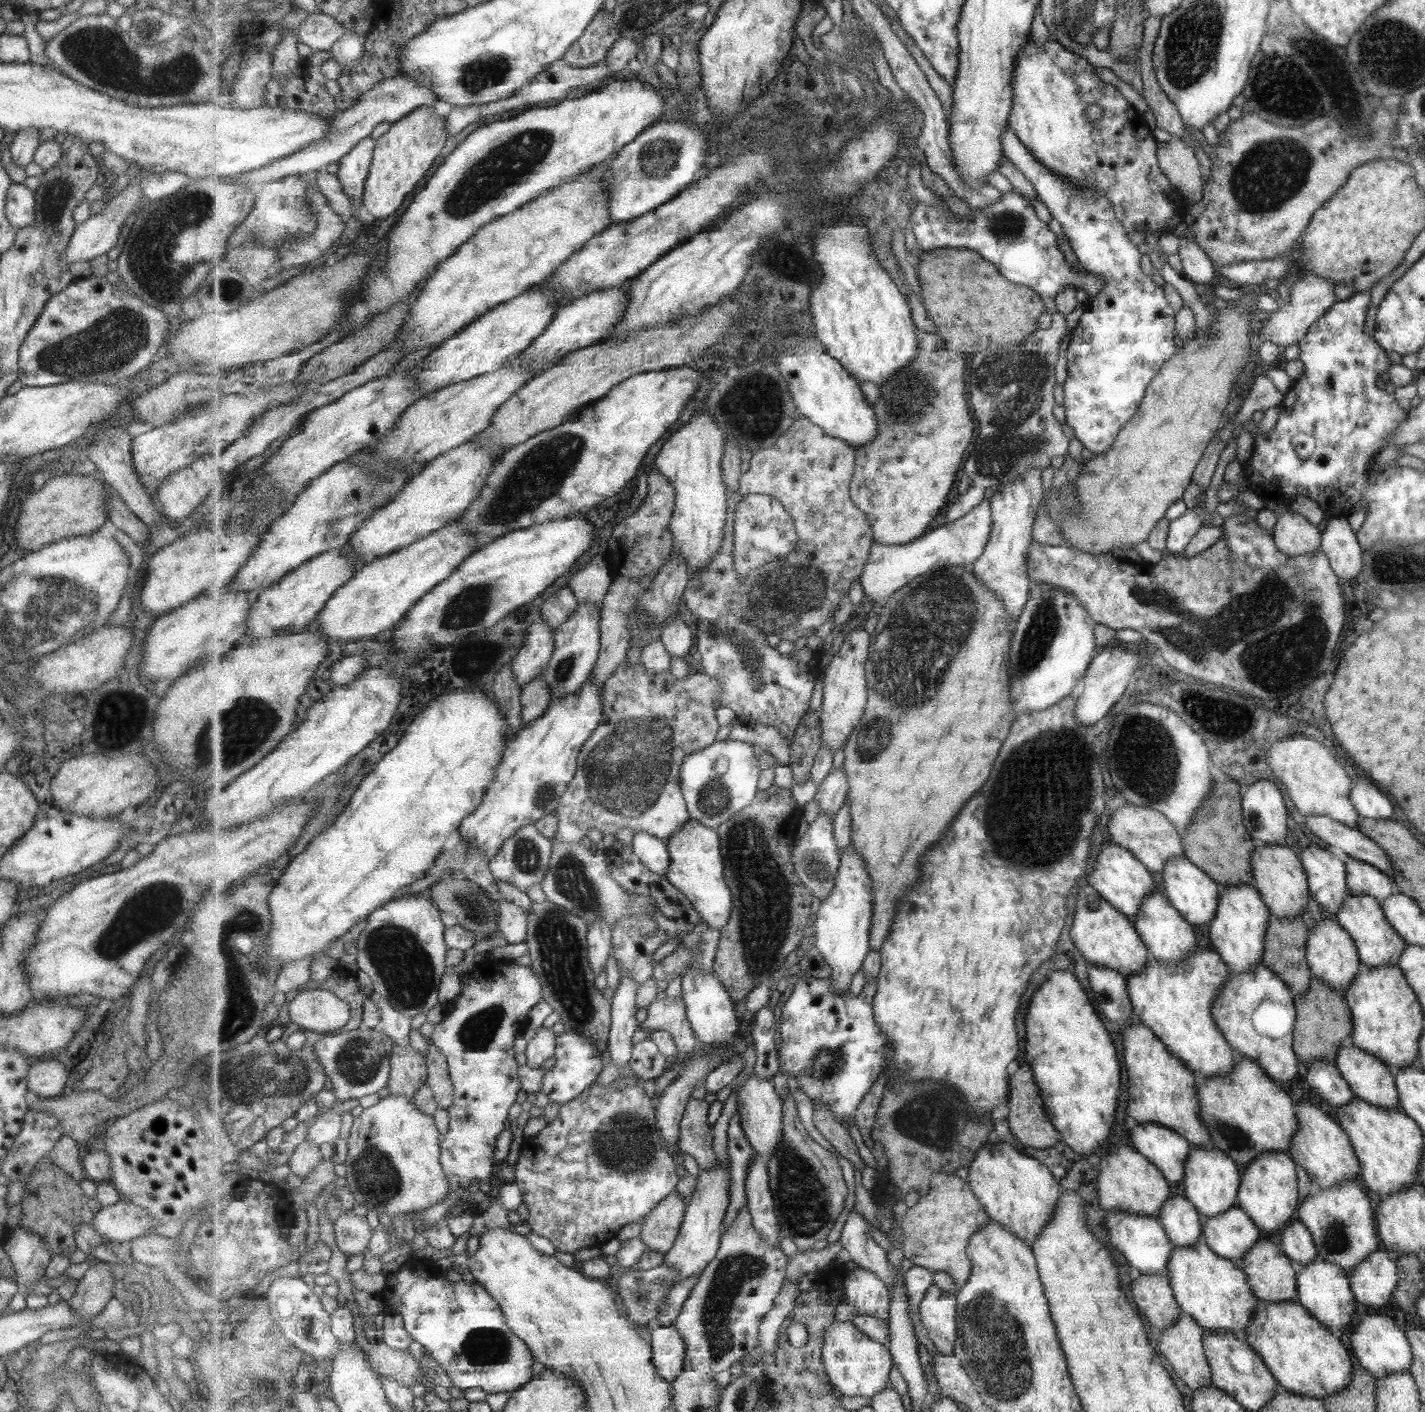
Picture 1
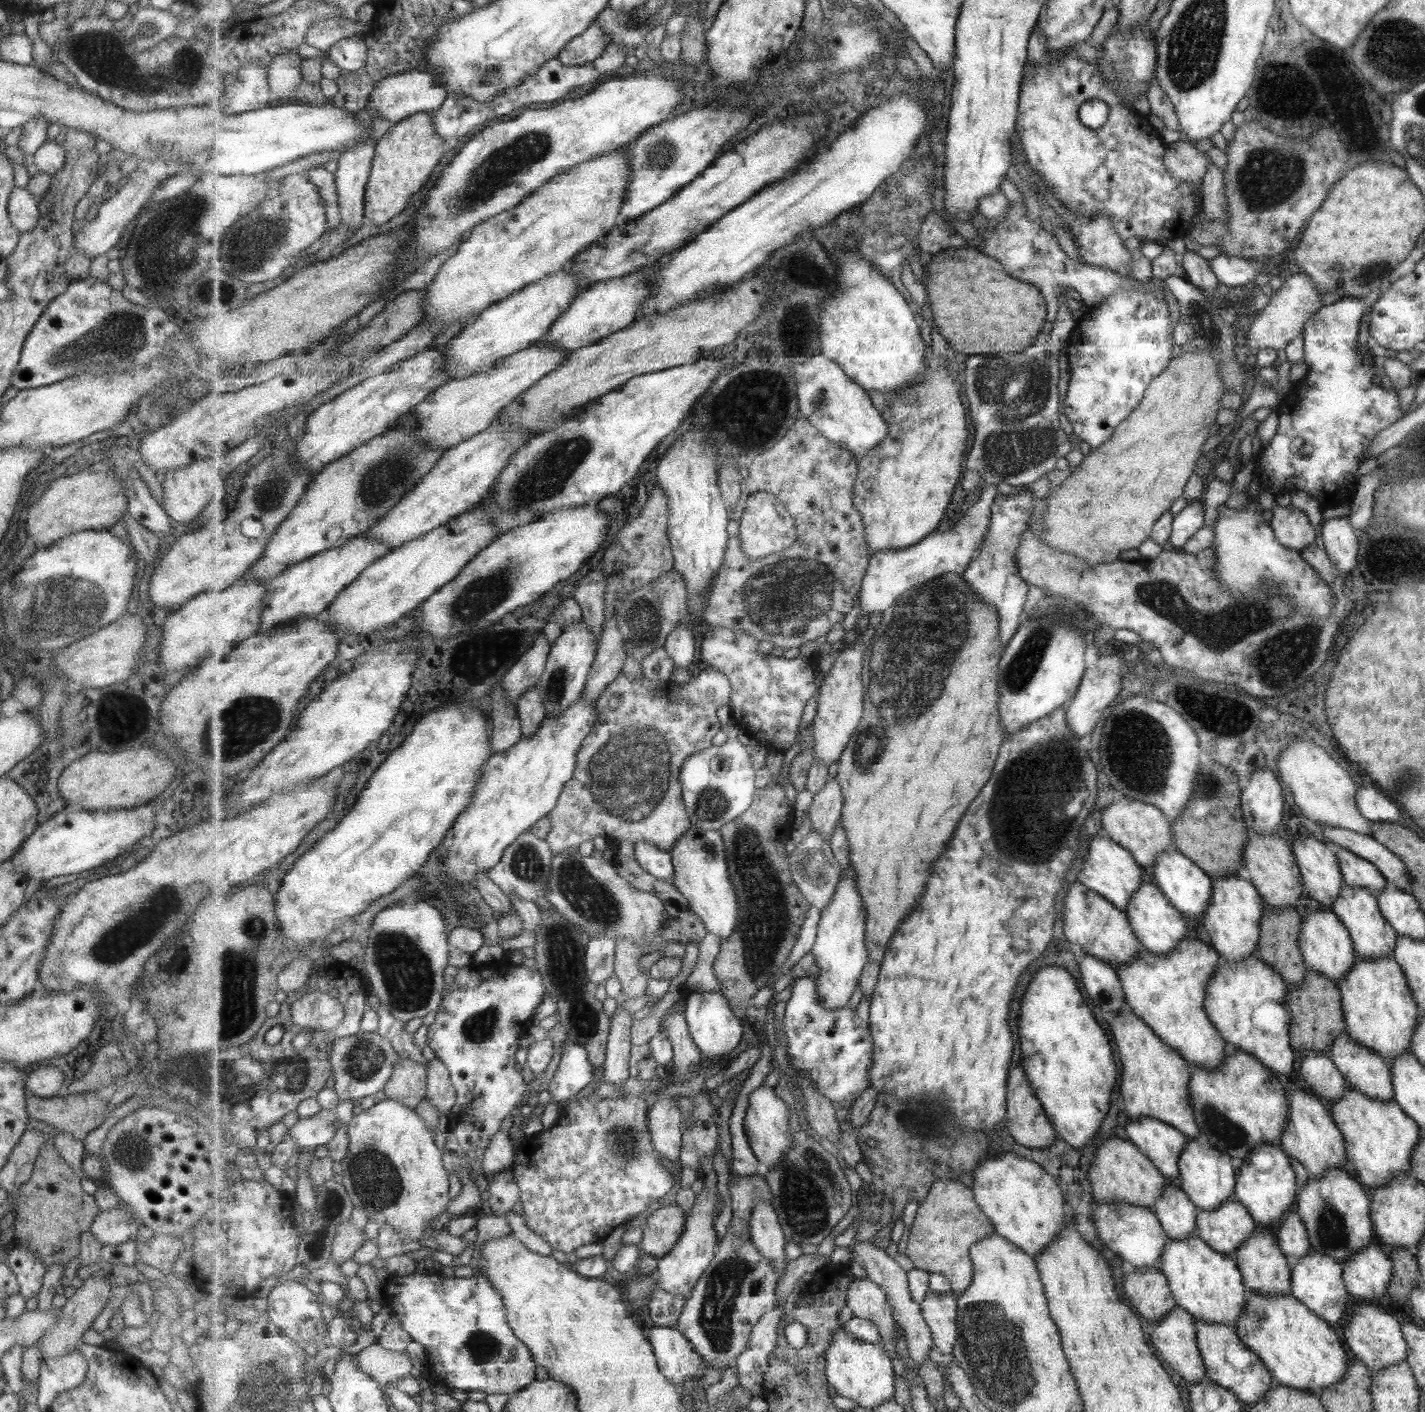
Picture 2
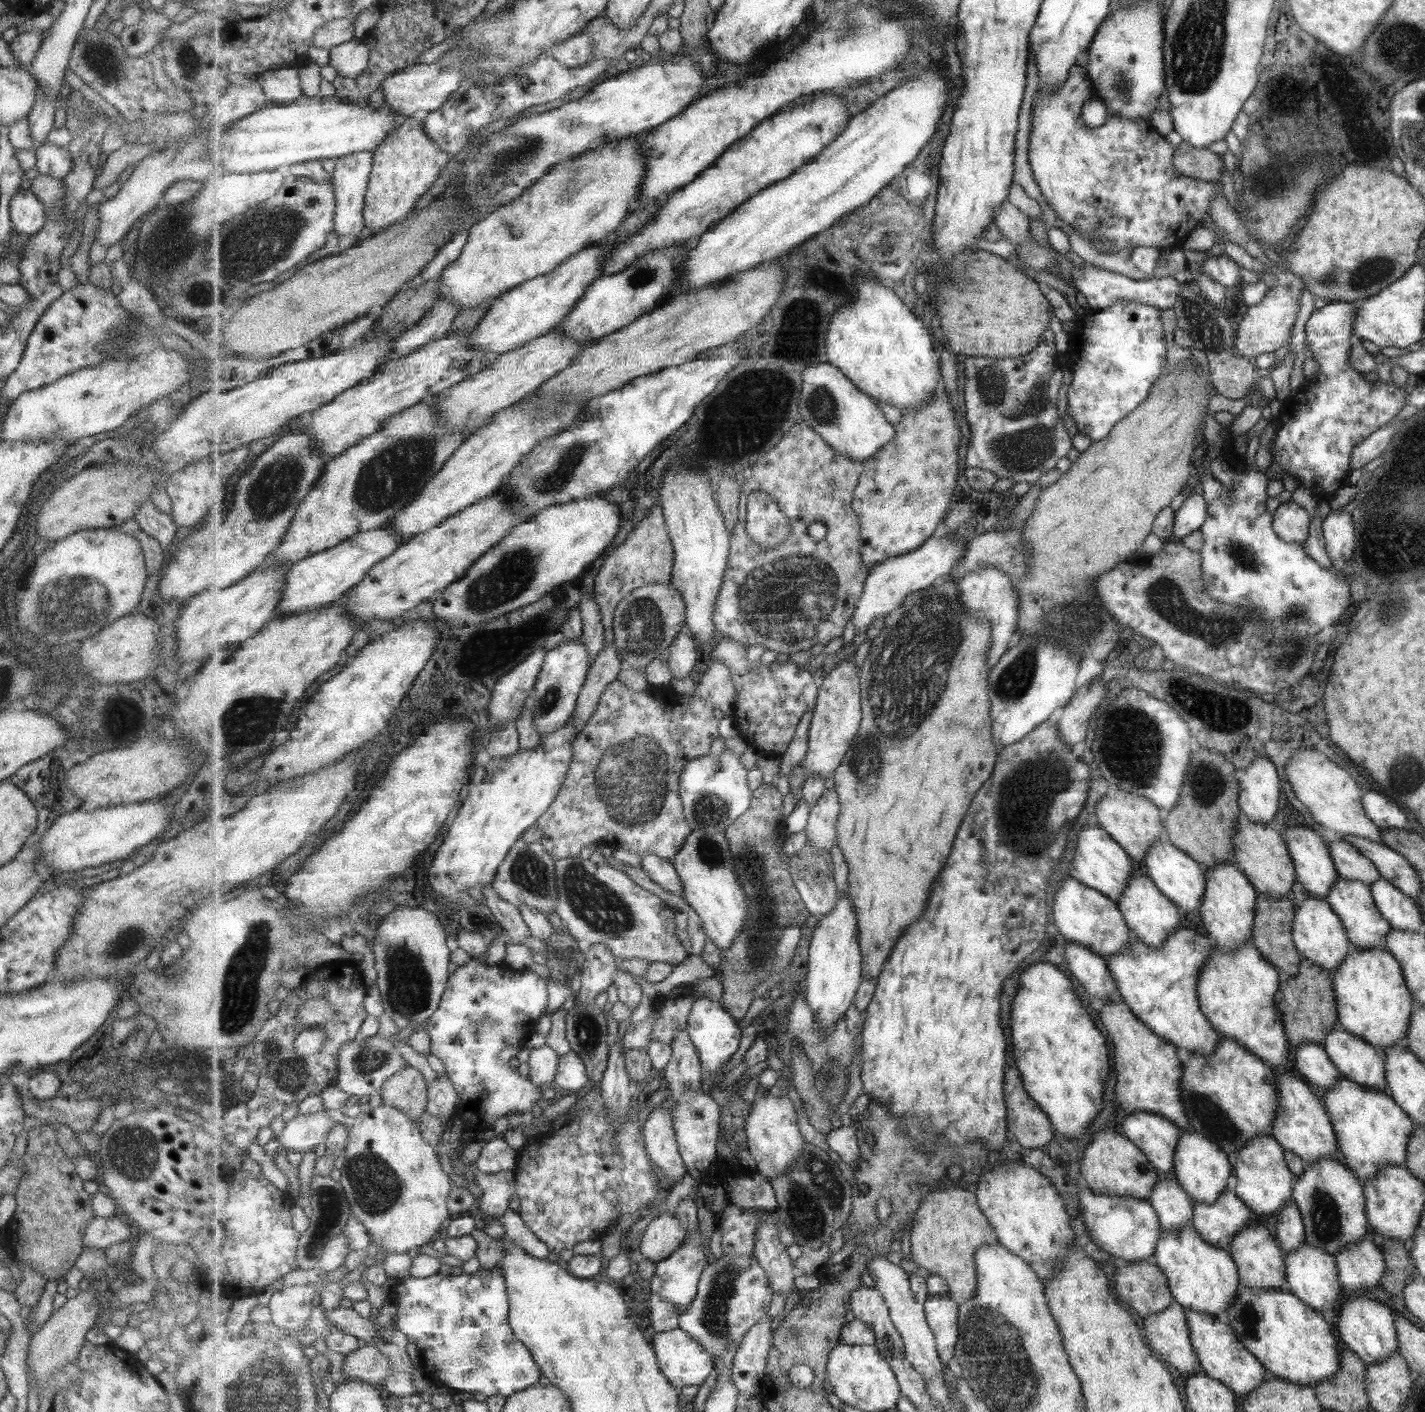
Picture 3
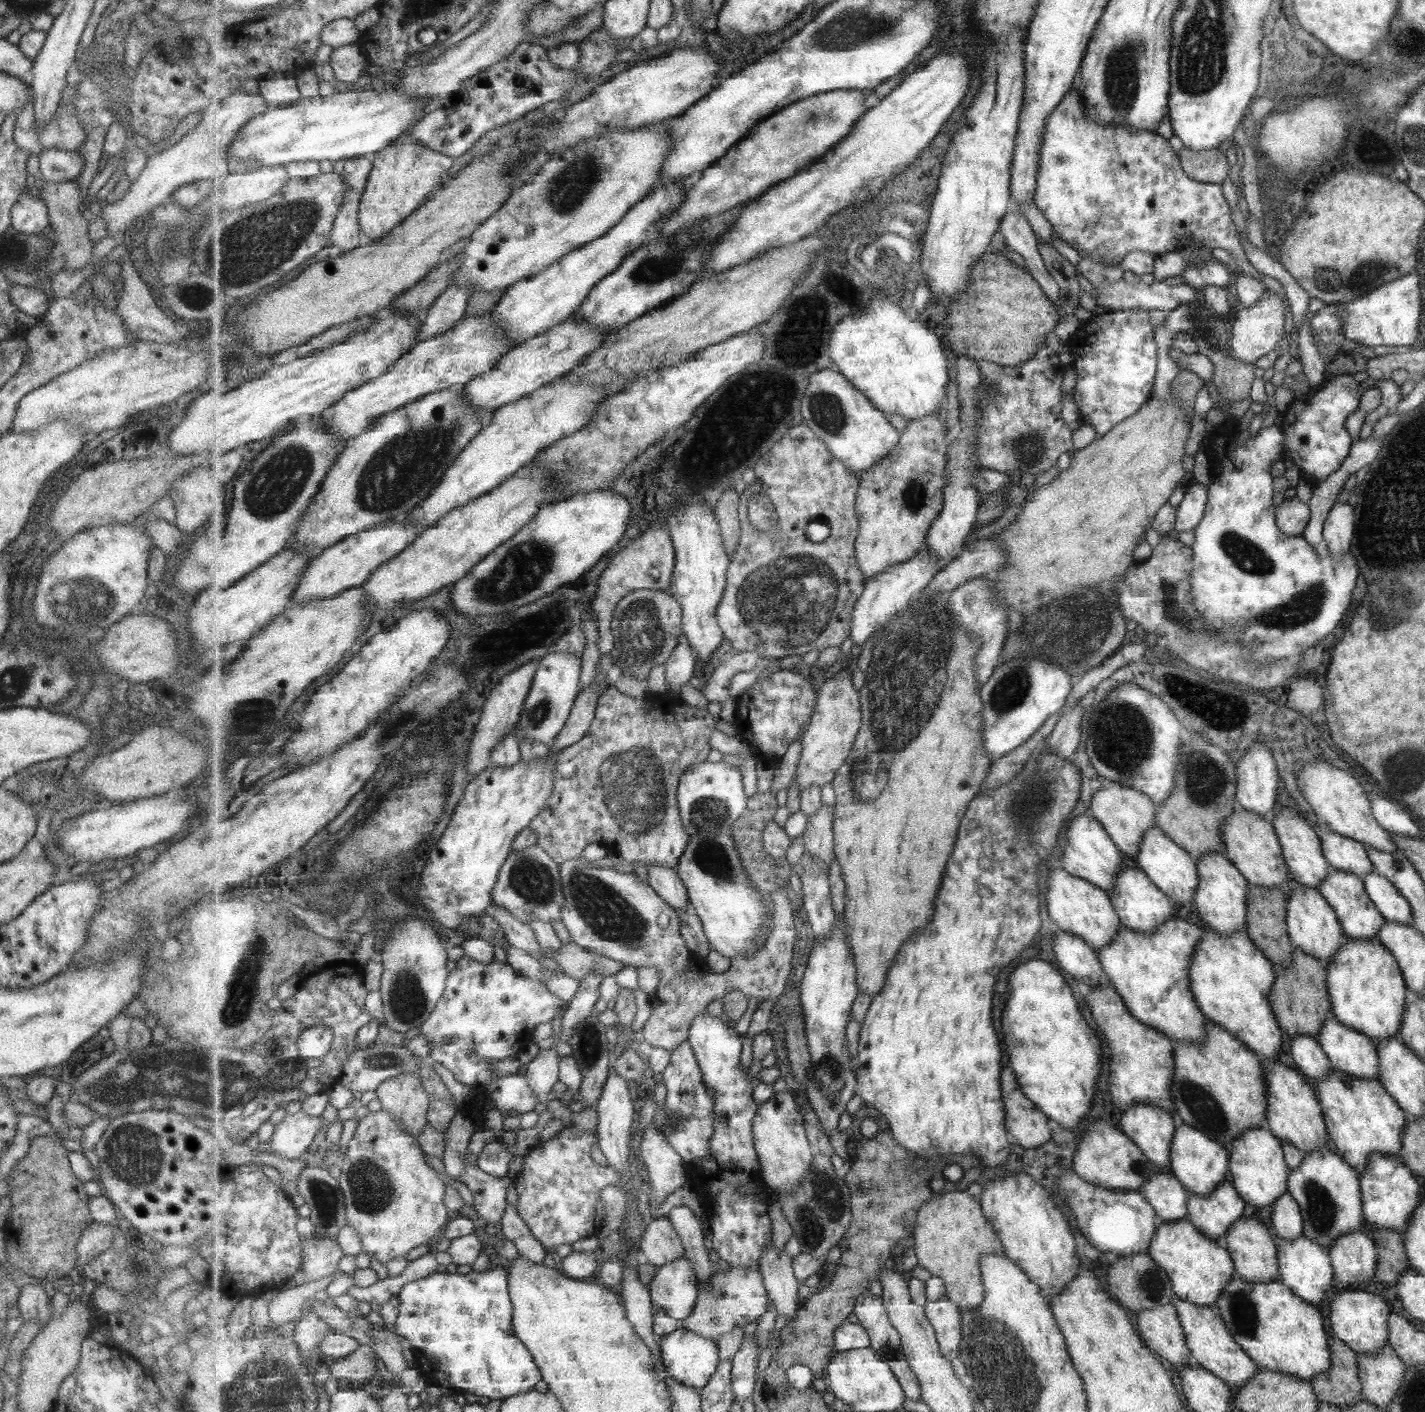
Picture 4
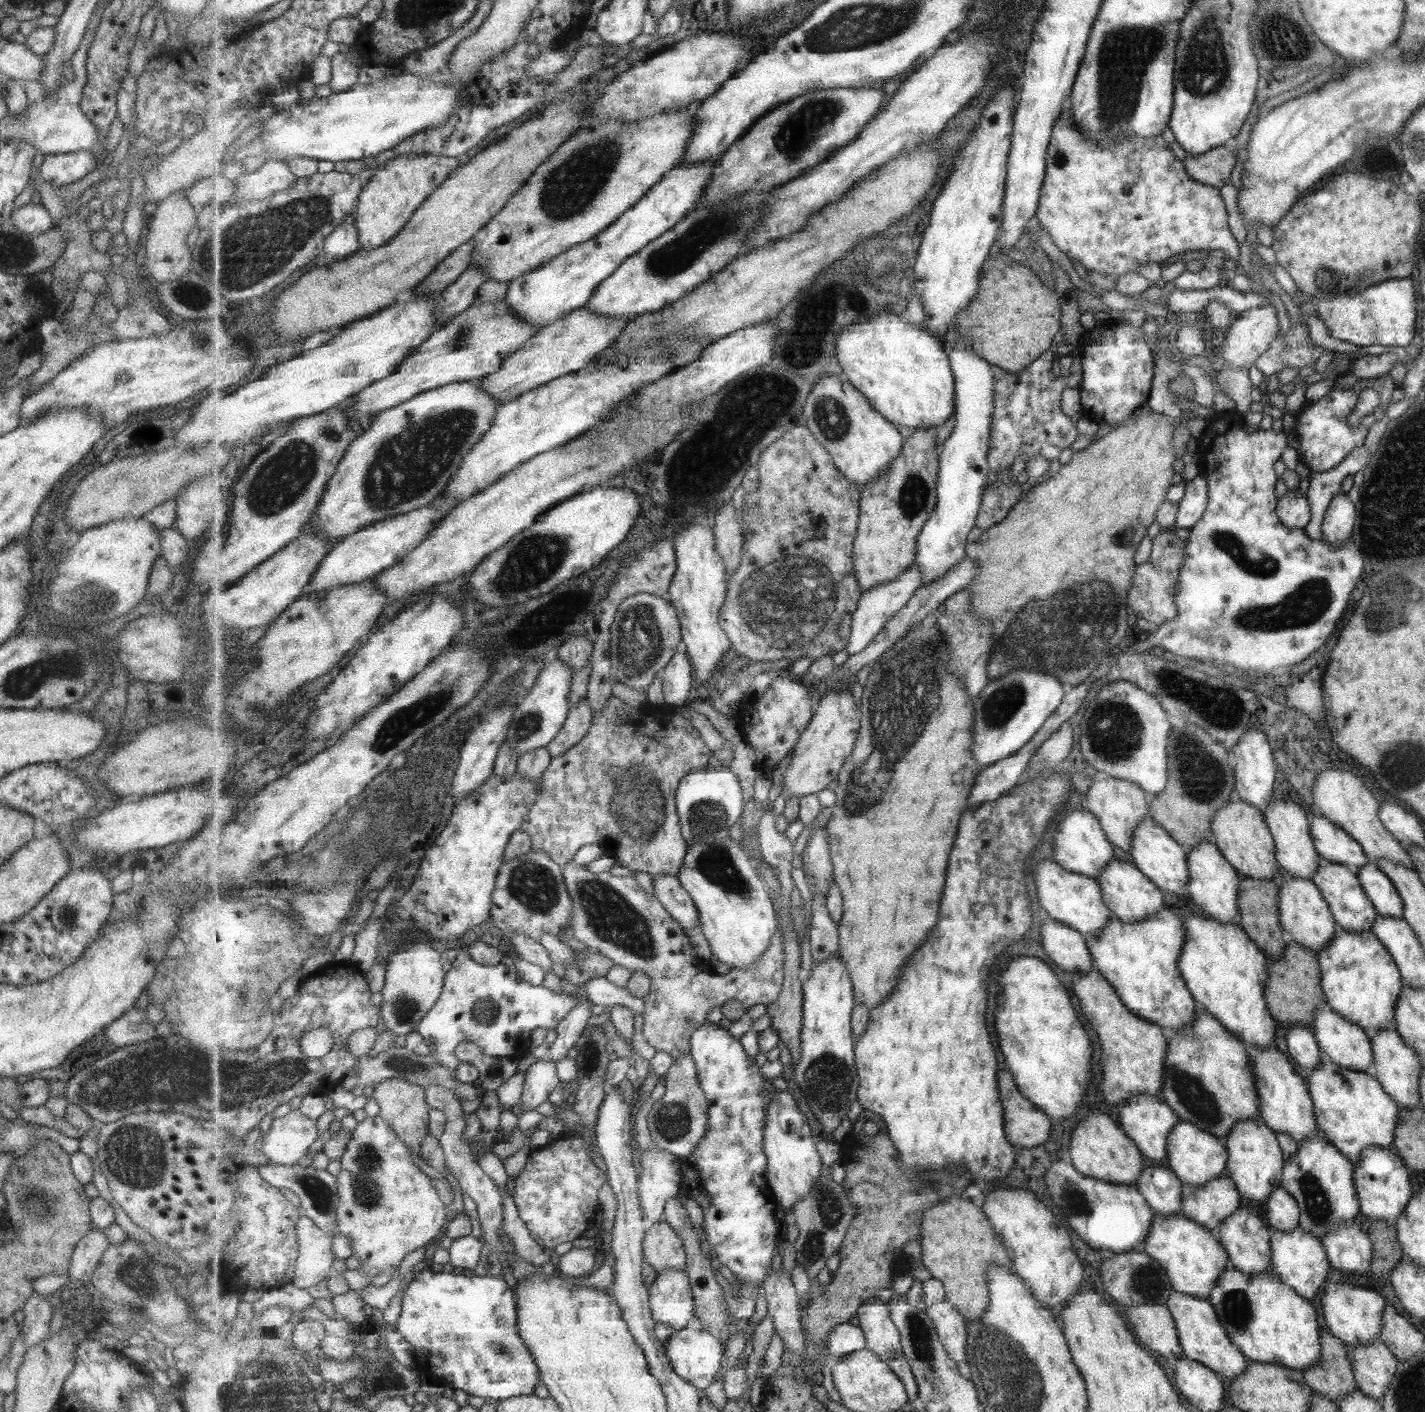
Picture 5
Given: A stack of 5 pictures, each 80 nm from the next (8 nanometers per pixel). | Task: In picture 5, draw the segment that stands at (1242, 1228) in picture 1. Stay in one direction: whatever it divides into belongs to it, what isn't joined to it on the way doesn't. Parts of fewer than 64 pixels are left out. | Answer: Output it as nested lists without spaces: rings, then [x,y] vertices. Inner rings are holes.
[[[1214,1178],[1201,1188],[1182,1185],[1181,1215],[1199,1223],[1207,1230],[1216,1231],[1228,1216],[1240,1208],[1241,1196],[1235,1192],[1232,1180]]]

